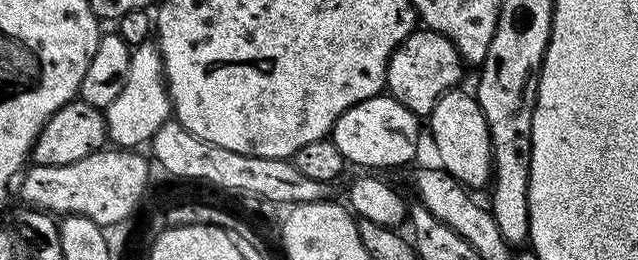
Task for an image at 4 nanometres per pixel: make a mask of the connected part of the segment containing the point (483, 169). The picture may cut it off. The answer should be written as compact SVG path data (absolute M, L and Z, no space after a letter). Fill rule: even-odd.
M451 89L434 102L430 110L430 135L434 138L434 151L438 154L437 162L442 170L458 180L463 187L475 189L485 188L491 182L494 170L492 145L488 133L488 121L484 121L484 113L480 109L477 98L463 89Z

